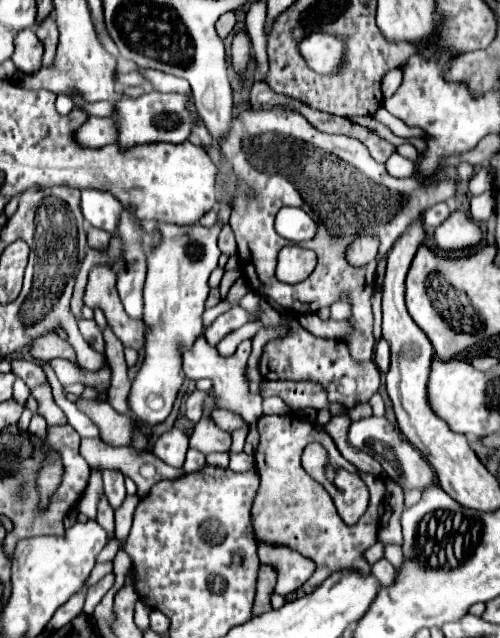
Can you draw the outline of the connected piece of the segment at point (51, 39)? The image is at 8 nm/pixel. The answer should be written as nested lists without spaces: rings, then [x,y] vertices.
[[[52,18],[46,20],[46,24],[40,24],[40,28],[36,28],[36,36],[44,46],[44,54],[42,54],[42,68],[48,68],[54,64],[56,58],[56,44],[58,44],[58,32],[56,32],[56,24]]]

